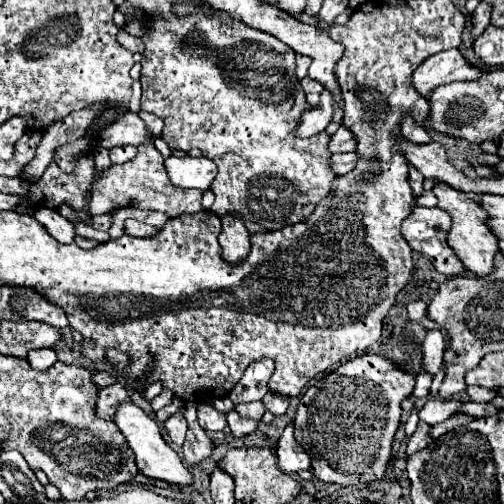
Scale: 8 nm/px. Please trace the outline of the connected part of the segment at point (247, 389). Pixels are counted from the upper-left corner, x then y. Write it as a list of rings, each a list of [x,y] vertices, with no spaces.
[[[260,359],[248,367],[240,383],[234,387],[234,393],[268,393],[266,383],[272,377],[274,363],[272,359]]]

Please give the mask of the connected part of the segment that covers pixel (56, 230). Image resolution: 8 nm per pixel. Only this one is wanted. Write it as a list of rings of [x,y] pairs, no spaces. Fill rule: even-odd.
[[[40,207],[40,209],[34,213],[34,217],[38,219],[38,223],[44,225],[44,229],[46,229],[56,241],[60,241],[60,243],[72,243],[72,239],[74,239],[74,235],[76,235],[76,233],[74,233],[74,225],[72,225],[68,219],[56,215],[56,209]]]

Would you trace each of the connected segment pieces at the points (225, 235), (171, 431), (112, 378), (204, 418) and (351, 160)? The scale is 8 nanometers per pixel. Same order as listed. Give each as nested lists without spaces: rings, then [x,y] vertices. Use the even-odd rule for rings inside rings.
[[[234,215],[222,217],[222,233],[218,239],[220,239],[220,247],[222,247],[222,259],[228,265],[242,263],[252,249],[248,229],[244,227],[242,219],[234,217]]]
[[[174,413],[172,417],[166,419],[164,423],[167,434],[170,435],[171,442],[178,446],[183,446],[188,430],[188,423],[182,413]]]
[[[98,371],[92,375],[92,381],[96,387],[106,387],[106,385],[112,385],[118,381],[118,377],[112,373],[112,371]]]
[[[210,403],[198,405],[198,423],[206,431],[222,431],[226,427],[226,413],[220,413]]]
[[[340,153],[340,155],[332,155],[330,159],[330,167],[336,175],[344,175],[352,171],[354,165],[356,165],[356,153]]]

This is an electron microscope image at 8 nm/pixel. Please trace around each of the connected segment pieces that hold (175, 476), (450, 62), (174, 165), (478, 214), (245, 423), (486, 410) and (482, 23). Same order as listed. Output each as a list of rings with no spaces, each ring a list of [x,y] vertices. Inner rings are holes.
[[[132,401],[120,403],[120,407],[118,407],[116,415],[114,415],[114,423],[122,431],[122,435],[126,437],[130,449],[134,451],[136,465],[138,465],[140,473],[144,473],[148,477],[154,477],[154,479],[162,479],[162,481],[174,483],[174,485],[188,485],[190,483],[188,469],[184,467],[184,463],[178,457],[178,453],[162,439],[158,423],[154,419],[150,419],[136,403],[132,403]]]
[[[458,49],[440,51],[428,57],[412,73],[412,85],[420,95],[428,95],[434,87],[446,85],[452,81],[472,81],[480,77],[480,71],[472,67]]]
[[[170,155],[164,161],[164,165],[166,165],[170,181],[176,187],[184,187],[184,189],[194,187],[194,189],[206,191],[216,177],[216,165],[208,157],[190,157],[190,155],[176,157],[176,155]]]
[[[436,183],[432,193],[438,197],[438,207],[444,209],[452,217],[452,227],[448,231],[450,249],[464,263],[464,267],[468,267],[472,273],[476,273],[480,277],[490,275],[492,273],[494,255],[498,251],[498,243],[496,243],[492,231],[488,231],[488,227],[484,223],[484,209],[474,199],[470,199],[468,193],[452,189],[446,183]]]
[[[234,409],[228,413],[228,427],[230,427],[232,435],[238,437],[238,439],[242,439],[242,437],[258,431],[258,425],[260,425],[260,421],[242,417],[242,415],[238,415]]]
[[[468,401],[468,403],[462,403],[458,411],[468,413],[472,417],[486,417],[486,415],[494,415],[498,411],[498,407],[494,407],[492,403],[472,403],[472,401]]]
[[[480,3],[472,15],[472,29],[470,29],[472,39],[480,37],[482,31],[488,27],[488,23],[490,23],[490,7],[488,3]]]

